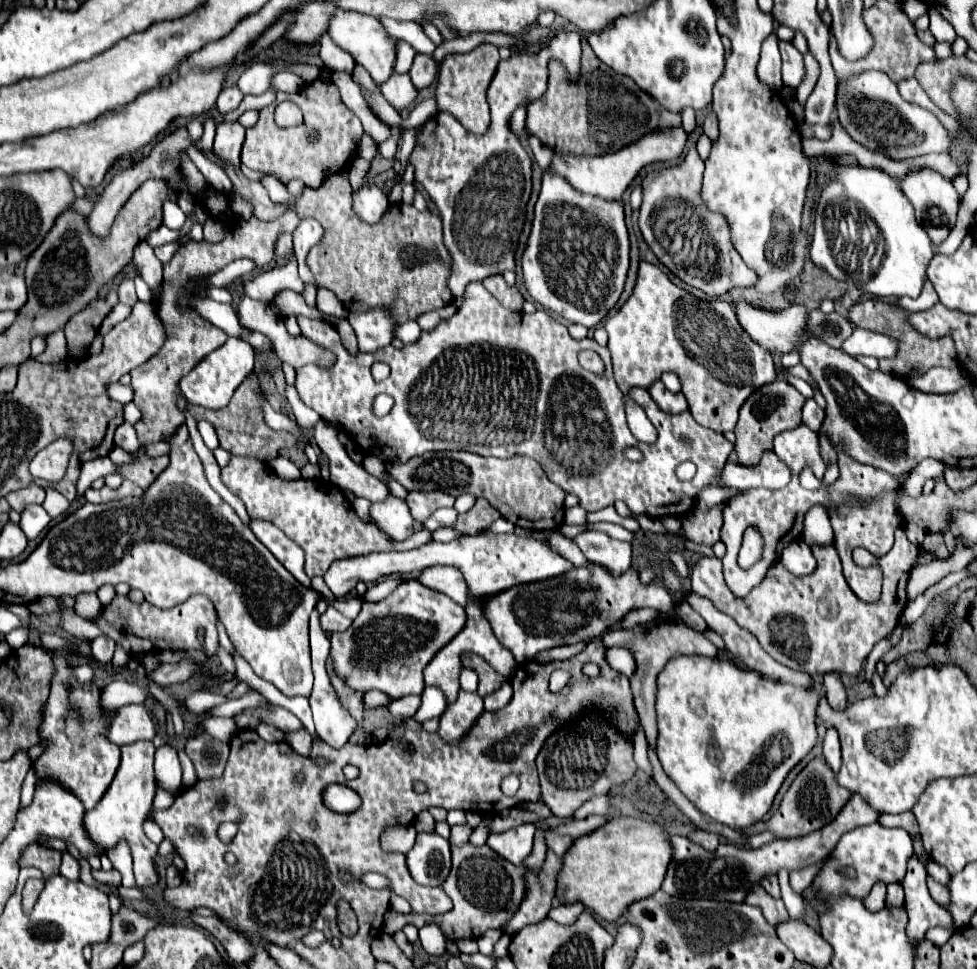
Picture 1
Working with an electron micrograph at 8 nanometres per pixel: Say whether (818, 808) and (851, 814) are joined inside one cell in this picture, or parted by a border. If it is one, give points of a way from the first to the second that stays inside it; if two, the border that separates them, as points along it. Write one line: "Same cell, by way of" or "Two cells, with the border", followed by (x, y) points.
Two cells, with the border (775, 839), (807, 836), (810, 832), (818, 831), (826, 826), (826, 824), (831, 824), (834, 818), (842, 811), (846, 802), (850, 800), (852, 793)

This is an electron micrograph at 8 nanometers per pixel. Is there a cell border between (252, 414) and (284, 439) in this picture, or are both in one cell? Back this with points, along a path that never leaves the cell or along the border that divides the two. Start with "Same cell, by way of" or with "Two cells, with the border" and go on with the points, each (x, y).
Same cell, by way of (268, 432)

